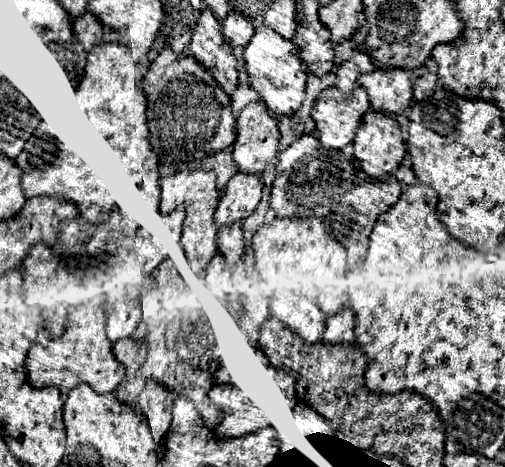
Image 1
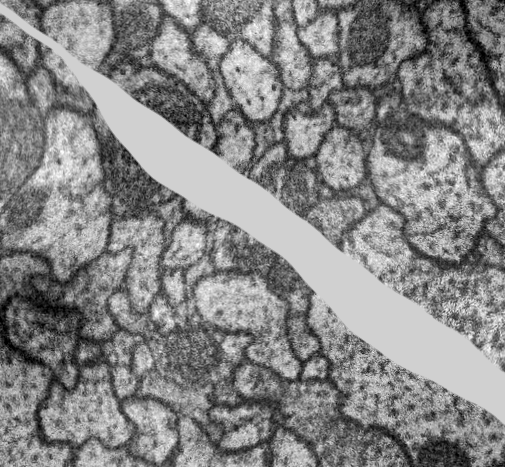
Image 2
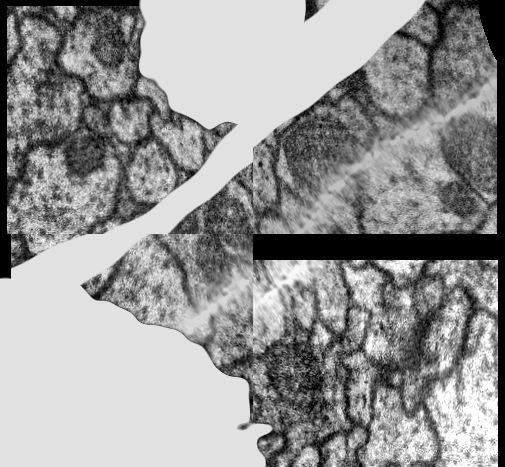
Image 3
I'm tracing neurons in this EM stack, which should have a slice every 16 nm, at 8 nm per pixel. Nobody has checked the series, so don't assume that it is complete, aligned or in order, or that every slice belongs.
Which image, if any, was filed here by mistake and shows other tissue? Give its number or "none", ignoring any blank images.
none

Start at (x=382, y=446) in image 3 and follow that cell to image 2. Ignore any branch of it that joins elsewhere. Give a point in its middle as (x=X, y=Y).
(x=92, y=411)

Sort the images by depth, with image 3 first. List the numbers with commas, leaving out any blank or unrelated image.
3, 1, 2

